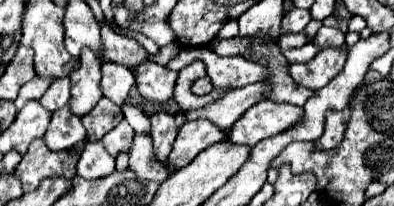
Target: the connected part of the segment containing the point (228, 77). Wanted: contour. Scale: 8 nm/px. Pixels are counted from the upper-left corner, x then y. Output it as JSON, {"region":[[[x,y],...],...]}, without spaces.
{"region":[[[206,47],[180,49],[180,53],[174,59],[170,59],[168,69],[180,71],[196,59],[202,59],[206,63],[206,71],[214,89],[238,89],[264,79],[264,69],[260,69],[260,65],[252,65],[252,61],[246,61],[242,55],[220,57]]]}

